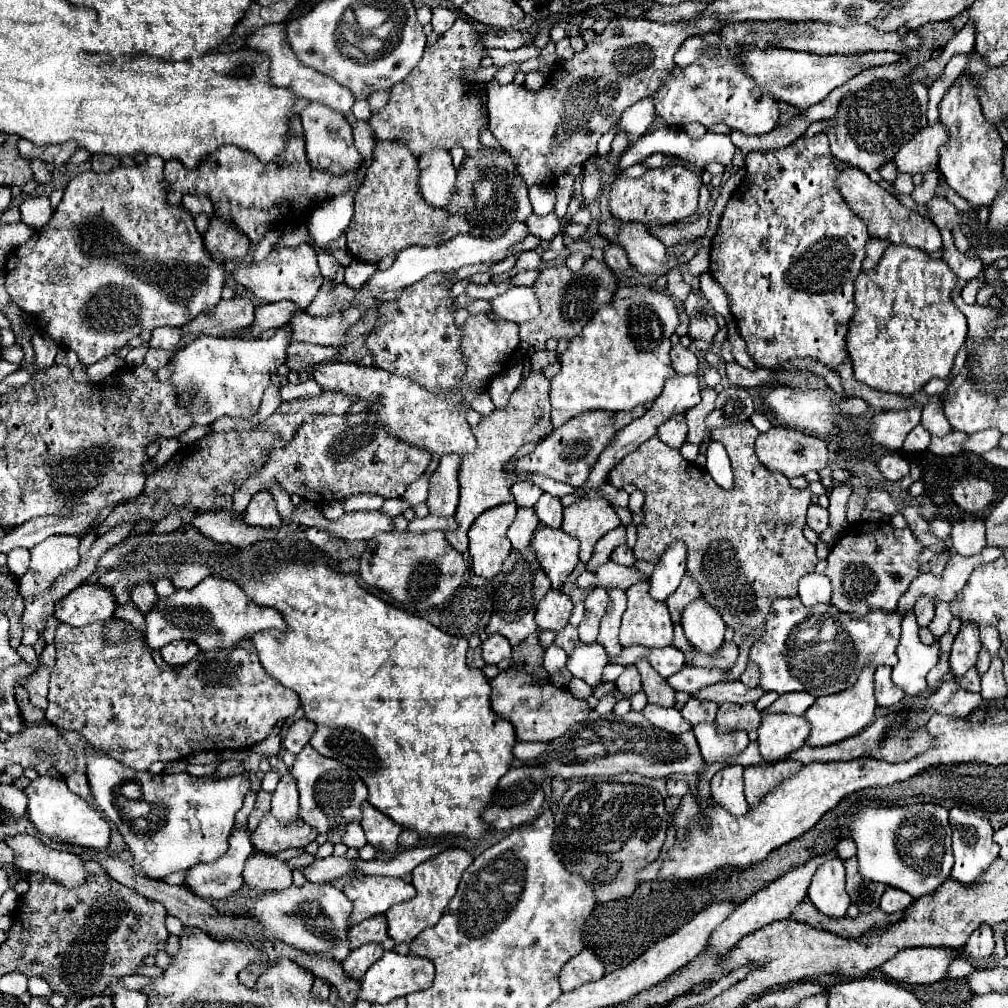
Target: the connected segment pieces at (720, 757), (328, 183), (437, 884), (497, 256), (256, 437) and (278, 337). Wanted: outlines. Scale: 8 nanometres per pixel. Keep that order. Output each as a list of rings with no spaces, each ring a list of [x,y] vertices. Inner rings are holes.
[[[702,723],[702,725],[694,727],[692,731],[698,739],[700,753],[706,759],[706,765],[708,765],[708,769],[698,775],[698,779],[700,779],[698,795],[700,797],[710,797],[712,775],[724,767],[724,759],[728,759],[732,755],[738,755],[742,751],[742,747],[746,747],[750,743],[750,739],[748,739],[746,731],[718,733],[716,723]]]
[[[294,115],[290,119],[288,139],[282,155],[272,163],[262,163],[254,159],[252,153],[242,151],[234,145],[224,145],[214,155],[210,155],[206,161],[202,161],[196,169],[186,169],[178,159],[166,161],[164,177],[168,181],[170,191],[180,193],[202,193],[206,185],[206,195],[214,203],[214,213],[220,213],[228,223],[236,223],[242,233],[248,235],[248,239],[256,245],[266,229],[272,225],[284,225],[284,221],[292,223],[298,215],[304,215],[312,211],[318,203],[322,203],[326,197],[334,197],[340,193],[350,191],[358,185],[358,175],[350,173],[344,177],[332,177],[328,173],[314,171],[308,165],[306,151],[304,151],[304,135],[300,117]],[[276,205],[276,217],[270,217],[272,207]]]
[[[446,849],[440,855],[420,863],[414,871],[412,871],[412,881],[416,887],[416,897],[390,907],[390,911],[386,911],[388,917],[388,935],[396,941],[396,943],[410,943],[418,933],[422,933],[424,929],[432,927],[438,923],[438,919],[442,917],[442,913],[446,911],[448,901],[454,897],[458,881],[464,873],[466,867],[472,865],[472,855],[464,849]]]
[[[512,223],[508,227],[508,231],[494,241],[488,241],[488,239],[482,239],[482,237],[472,237],[472,235],[456,235],[452,241],[438,245],[438,247],[408,247],[408,249],[402,249],[392,267],[378,269],[366,281],[366,289],[370,291],[372,297],[378,297],[380,293],[386,293],[386,291],[398,291],[402,287],[410,287],[430,273],[452,273],[452,271],[458,271],[464,265],[500,261],[510,253],[512,245],[518,243],[520,239],[524,239],[526,235],[528,235],[526,223]]]
[[[324,391],[318,397],[308,399],[294,399],[286,401],[278,407],[274,415],[270,415],[260,425],[248,429],[248,431],[212,431],[204,439],[200,439],[194,445],[182,447],[164,467],[148,475],[146,489],[138,499],[118,505],[98,527],[106,527],[110,531],[116,525],[136,521],[140,519],[156,521],[162,519],[164,513],[172,513],[180,507],[194,507],[196,511],[230,511],[232,513],[232,493],[254,473],[258,473],[268,459],[270,451],[276,447],[284,447],[290,443],[298,427],[310,417],[320,413],[348,413],[354,399],[346,399],[340,391]]]
[[[286,323],[268,341],[264,341],[264,339],[246,339],[246,337],[232,339],[232,337],[204,337],[202,335],[196,341],[182,347],[174,355],[176,365],[174,365],[174,373],[172,373],[170,381],[176,387],[178,403],[182,403],[182,407],[186,407],[192,413],[194,425],[206,425],[206,423],[212,423],[212,421],[216,421],[224,415],[250,419],[260,407],[264,389],[270,385],[270,373],[274,373],[280,365],[286,363],[288,347],[292,343],[290,336],[291,331],[288,323]]]

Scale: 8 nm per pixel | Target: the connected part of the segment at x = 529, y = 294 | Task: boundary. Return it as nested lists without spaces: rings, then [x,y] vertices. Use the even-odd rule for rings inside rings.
[[[510,287],[506,293],[490,301],[490,311],[500,319],[518,325],[534,319],[540,313],[538,301],[534,299],[534,291],[530,287]]]

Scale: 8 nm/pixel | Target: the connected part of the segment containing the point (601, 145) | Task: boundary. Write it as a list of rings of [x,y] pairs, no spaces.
[[[618,127],[610,129],[608,133],[604,133],[604,137],[598,141],[598,155],[606,155],[606,153],[610,153],[610,145],[612,145],[612,139],[614,139],[616,131],[618,131]]]

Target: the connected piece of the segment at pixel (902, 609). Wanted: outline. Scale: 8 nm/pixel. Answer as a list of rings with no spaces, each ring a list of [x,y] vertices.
[[[984,547],[978,555],[972,557],[960,557],[960,555],[952,555],[944,575],[936,577],[932,573],[920,573],[912,585],[908,587],[908,591],[902,595],[900,605],[898,605],[898,613],[906,613],[914,607],[916,599],[922,595],[928,595],[932,599],[942,599],[942,601],[952,601],[958,591],[962,591],[962,587],[966,585],[970,573],[974,567],[990,563],[994,559],[998,559],[1002,555],[1002,551],[998,547]]]

